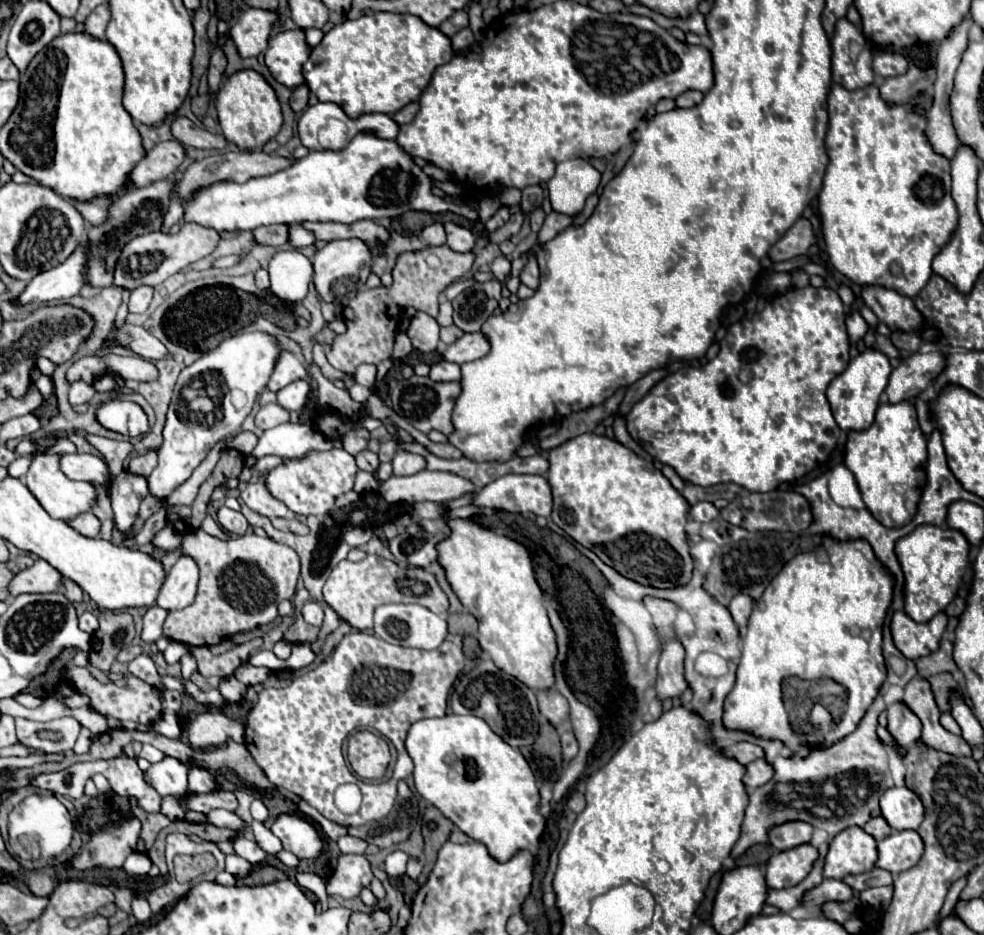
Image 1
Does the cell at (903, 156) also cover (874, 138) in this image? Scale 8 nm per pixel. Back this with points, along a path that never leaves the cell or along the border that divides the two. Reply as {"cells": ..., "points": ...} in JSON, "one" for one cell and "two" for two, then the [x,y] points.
{"cells":"one","points":[[887,150]]}

